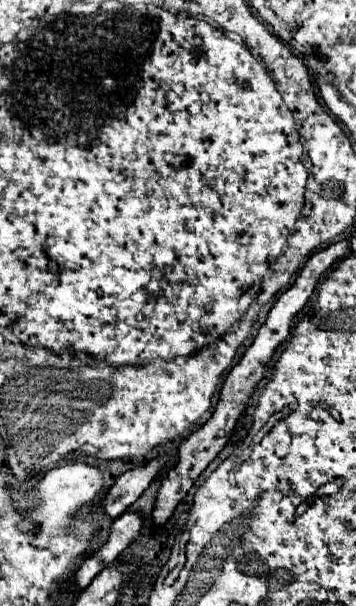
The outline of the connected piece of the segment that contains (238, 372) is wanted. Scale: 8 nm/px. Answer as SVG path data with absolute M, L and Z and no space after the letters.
M331 245L319 253L315 253L307 263L305 267L301 269L301 273L297 275L295 283L277 299L277 303L273 305L273 309L269 311L267 315L267 321L261 325L259 329L259 335L255 337L253 345L247 349L247 353L243 355L243 359L227 373L225 377L225 383L221 387L221 397L219 397L219 403L215 407L215 413L211 415L211 419L199 427L195 433L191 433L187 439L183 439L177 447L177 465L169 471L169 475L163 479L163 485L159 489L159 495L157 495L157 505L155 505L155 511L153 511L153 521L155 525L163 525L175 511L177 503L187 495L187 491L193 487L193 483L197 481L197 477L205 471L205 467L219 455L219 451L225 447L225 443L229 441L233 429L235 429L235 423L239 421L239 417L243 415L245 411L245 399L247 399L247 393L251 393L257 383L265 377L265 371L267 371L267 363L271 361L275 349L289 337L289 329L291 329L291 323L295 319L295 315L303 309L303 305L307 303L307 299L311 297L311 293L315 291L317 283L319 283L319 277L323 273L329 271L329 267L333 267L337 263L337 245Z

